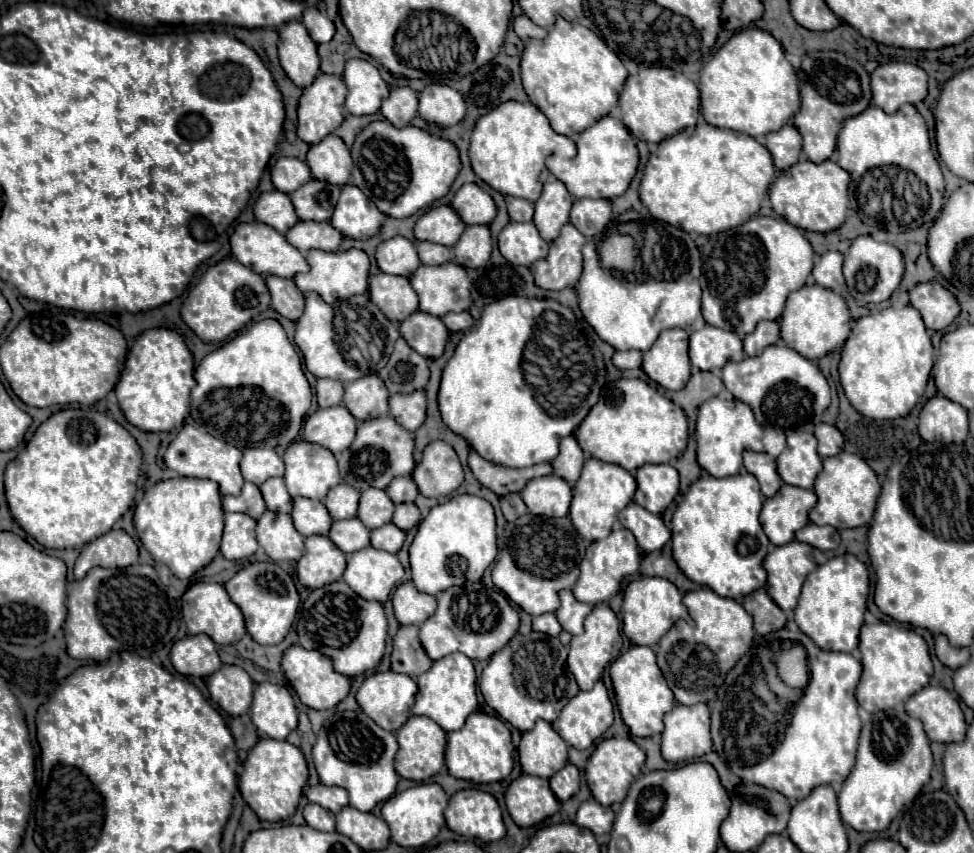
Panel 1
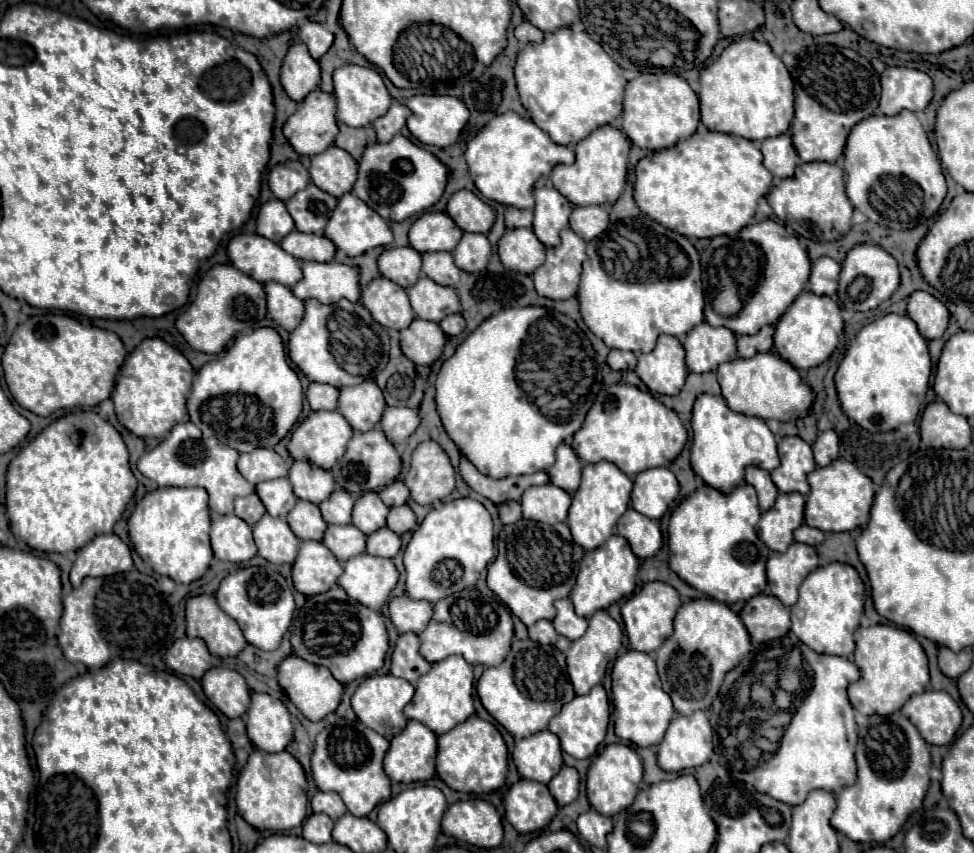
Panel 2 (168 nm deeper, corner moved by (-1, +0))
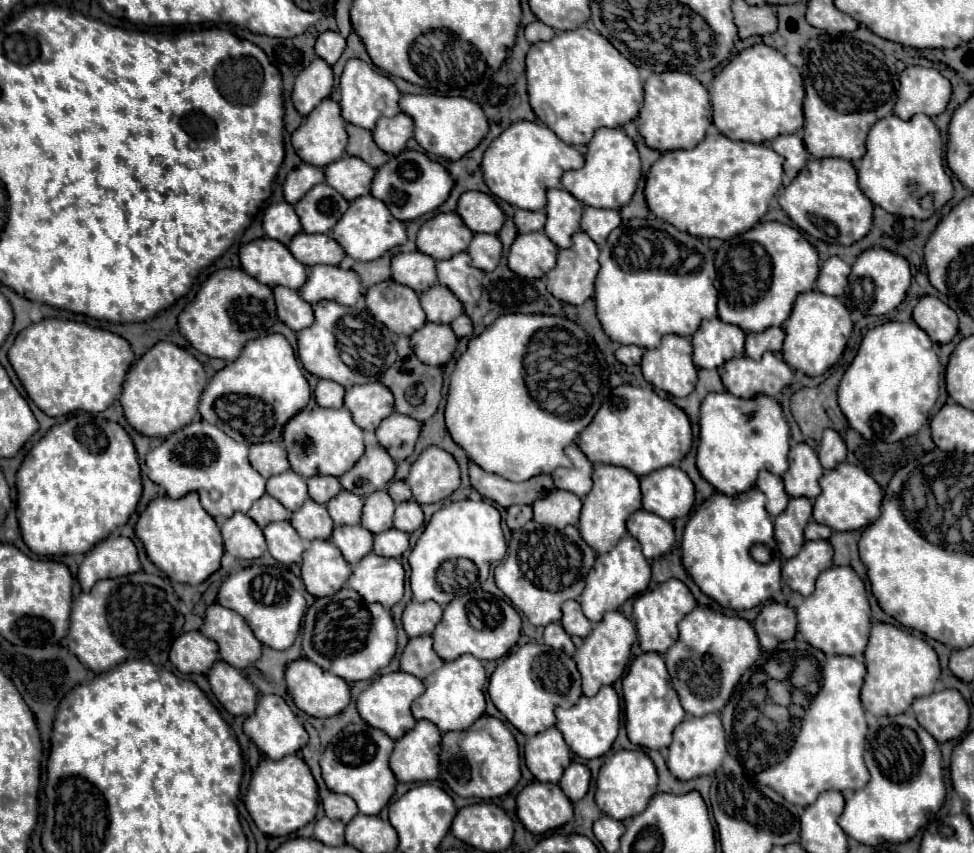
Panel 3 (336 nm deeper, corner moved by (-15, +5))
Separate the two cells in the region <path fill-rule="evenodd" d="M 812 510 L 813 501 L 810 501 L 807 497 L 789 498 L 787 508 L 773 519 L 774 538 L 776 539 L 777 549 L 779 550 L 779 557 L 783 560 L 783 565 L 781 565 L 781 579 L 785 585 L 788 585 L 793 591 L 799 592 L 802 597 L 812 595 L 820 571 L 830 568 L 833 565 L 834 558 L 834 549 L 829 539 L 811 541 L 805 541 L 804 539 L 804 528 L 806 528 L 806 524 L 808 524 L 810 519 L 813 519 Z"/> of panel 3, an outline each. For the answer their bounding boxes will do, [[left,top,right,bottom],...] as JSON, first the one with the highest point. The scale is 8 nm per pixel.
[[773,497,813,560],[781,540,834,597]]

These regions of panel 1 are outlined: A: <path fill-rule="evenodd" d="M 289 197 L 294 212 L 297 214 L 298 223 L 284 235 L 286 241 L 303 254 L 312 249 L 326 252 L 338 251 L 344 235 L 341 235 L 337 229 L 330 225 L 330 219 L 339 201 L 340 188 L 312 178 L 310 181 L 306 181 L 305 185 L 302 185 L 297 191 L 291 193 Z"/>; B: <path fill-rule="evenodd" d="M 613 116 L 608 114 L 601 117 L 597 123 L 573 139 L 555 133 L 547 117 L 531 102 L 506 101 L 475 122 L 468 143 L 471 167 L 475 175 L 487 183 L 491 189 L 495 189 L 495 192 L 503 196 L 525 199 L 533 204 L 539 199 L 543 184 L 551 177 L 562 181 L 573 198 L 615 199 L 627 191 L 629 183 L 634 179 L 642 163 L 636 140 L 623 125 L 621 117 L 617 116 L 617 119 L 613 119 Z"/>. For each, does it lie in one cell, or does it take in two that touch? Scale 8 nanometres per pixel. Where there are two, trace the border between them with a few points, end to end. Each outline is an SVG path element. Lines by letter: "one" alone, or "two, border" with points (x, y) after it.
A: two, border (298, 220), (313, 220), (317, 223), (329, 222)
B: two, border (575, 139), (576, 152), (573, 158), (554, 153), (545, 160), (546, 169), (551, 176)

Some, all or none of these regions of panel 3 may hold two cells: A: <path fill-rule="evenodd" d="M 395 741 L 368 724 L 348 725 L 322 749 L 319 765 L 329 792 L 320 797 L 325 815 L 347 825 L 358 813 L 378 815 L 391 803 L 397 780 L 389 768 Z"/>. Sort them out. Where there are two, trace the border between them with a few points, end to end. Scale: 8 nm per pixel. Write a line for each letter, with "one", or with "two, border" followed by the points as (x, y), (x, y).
A: two, border (329, 792), (334, 791), (348, 795), (357, 805), (359, 812)

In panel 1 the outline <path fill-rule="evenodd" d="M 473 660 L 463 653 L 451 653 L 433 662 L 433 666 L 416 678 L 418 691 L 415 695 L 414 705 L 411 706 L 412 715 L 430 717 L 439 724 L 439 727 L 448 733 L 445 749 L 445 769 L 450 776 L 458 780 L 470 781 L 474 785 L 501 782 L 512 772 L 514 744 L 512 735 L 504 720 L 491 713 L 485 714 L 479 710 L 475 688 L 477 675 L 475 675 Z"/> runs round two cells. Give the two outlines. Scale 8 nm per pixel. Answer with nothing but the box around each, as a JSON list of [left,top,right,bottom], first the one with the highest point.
[[411,652,479,733],[445,710,514,785]]

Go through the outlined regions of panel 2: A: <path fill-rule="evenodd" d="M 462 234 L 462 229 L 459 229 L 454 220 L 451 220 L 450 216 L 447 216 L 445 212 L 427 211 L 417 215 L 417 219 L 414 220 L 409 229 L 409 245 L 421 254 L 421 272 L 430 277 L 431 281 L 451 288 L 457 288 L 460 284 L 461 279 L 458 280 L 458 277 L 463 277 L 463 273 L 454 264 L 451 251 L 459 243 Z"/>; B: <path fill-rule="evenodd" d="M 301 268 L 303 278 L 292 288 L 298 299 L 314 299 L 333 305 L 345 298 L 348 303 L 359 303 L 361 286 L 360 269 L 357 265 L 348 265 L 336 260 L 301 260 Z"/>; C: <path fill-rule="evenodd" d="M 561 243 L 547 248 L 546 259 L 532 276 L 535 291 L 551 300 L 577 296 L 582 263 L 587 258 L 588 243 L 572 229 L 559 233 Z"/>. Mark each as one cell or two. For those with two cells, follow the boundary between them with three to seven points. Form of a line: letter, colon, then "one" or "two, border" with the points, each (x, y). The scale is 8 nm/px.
A: two, border (450, 252), (435, 250), (420, 253)
B: one
C: one

